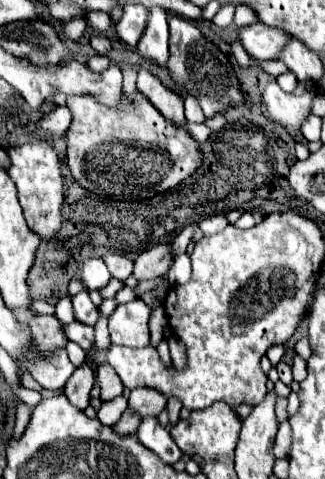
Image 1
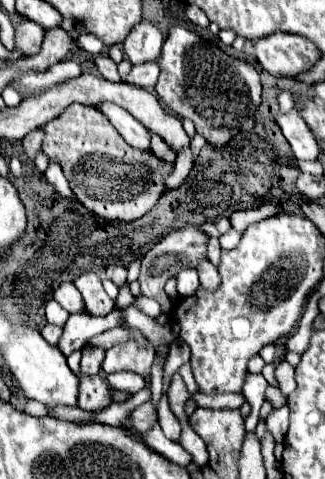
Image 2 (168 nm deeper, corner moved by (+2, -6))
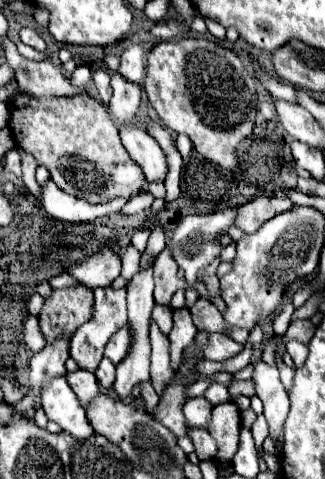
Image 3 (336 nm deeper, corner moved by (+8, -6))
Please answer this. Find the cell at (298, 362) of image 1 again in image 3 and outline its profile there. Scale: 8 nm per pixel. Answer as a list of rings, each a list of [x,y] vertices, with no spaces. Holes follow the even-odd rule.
[[[266,362],[254,364],[252,380],[256,382],[256,396],[264,404],[264,416],[270,426],[270,438],[276,442],[276,450],[280,454],[282,424],[284,424],[284,418],[287,418],[290,410],[288,392],[284,390],[284,386],[278,378],[278,370]]]

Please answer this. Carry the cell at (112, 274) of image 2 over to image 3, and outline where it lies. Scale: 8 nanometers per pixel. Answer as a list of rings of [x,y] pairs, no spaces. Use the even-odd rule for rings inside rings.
[[[104,248],[92,260],[72,268],[72,276],[88,288],[110,286],[120,276],[120,258],[110,248]]]

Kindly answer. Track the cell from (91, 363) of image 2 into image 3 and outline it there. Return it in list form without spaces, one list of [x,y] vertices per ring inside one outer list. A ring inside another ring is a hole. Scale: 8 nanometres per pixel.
[[[94,288],[94,314],[92,320],[88,320],[84,326],[80,326],[74,336],[72,336],[72,348],[70,356],[76,360],[76,364],[84,370],[94,372],[102,360],[104,346],[110,340],[112,334],[116,334],[120,328],[126,326],[126,316],[124,316],[124,288],[112,290],[112,288]]]

